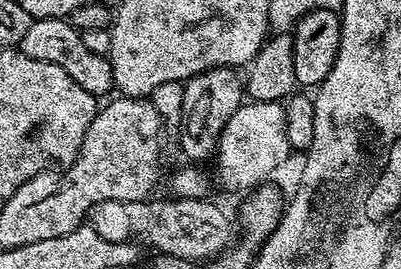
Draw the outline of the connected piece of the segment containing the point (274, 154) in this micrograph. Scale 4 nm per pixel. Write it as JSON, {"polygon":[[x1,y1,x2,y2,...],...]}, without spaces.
{"polygon":[[245,101,240,108,232,114,230,121,226,121,226,133,232,137,226,143,220,143,218,148,222,157,226,157,226,171,218,176,218,182,228,191,236,191,239,187,243,189,255,189,268,179,284,162,290,154,290,146,287,139,286,111,285,104,279,103,257,103,255,101]]}

